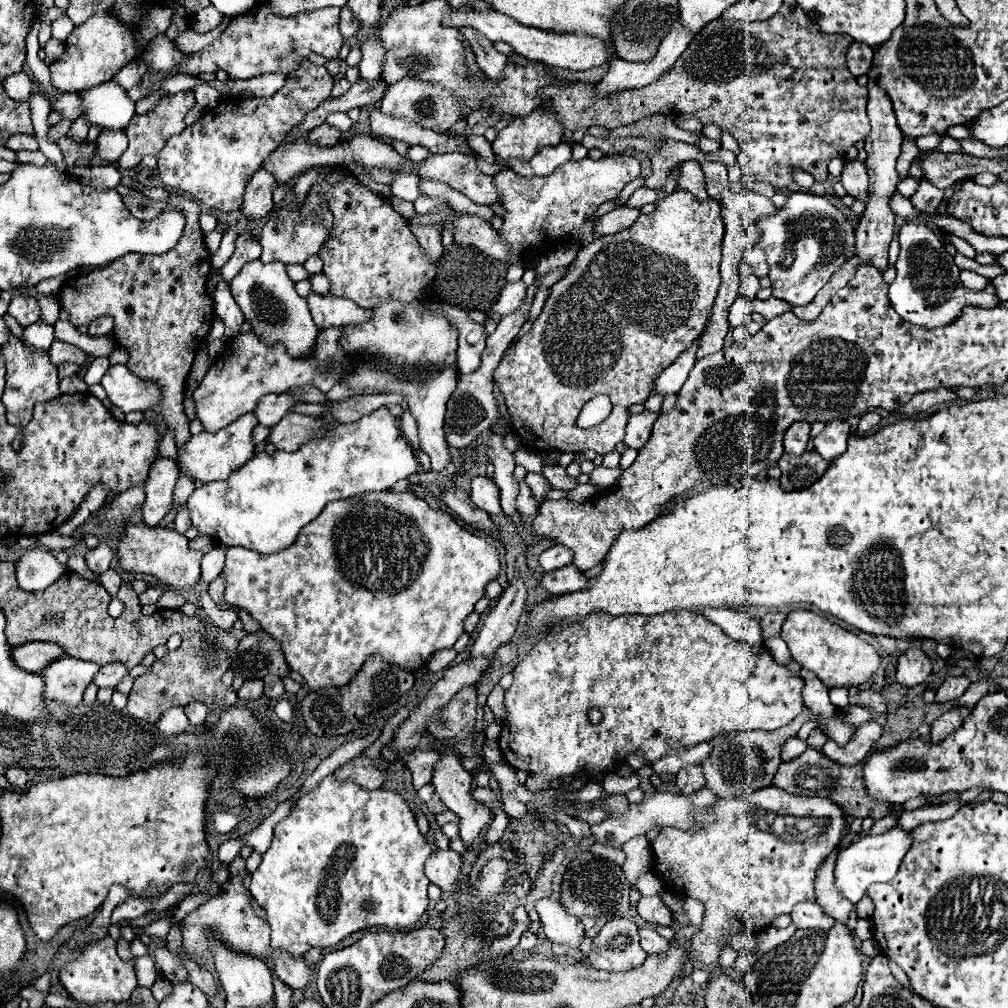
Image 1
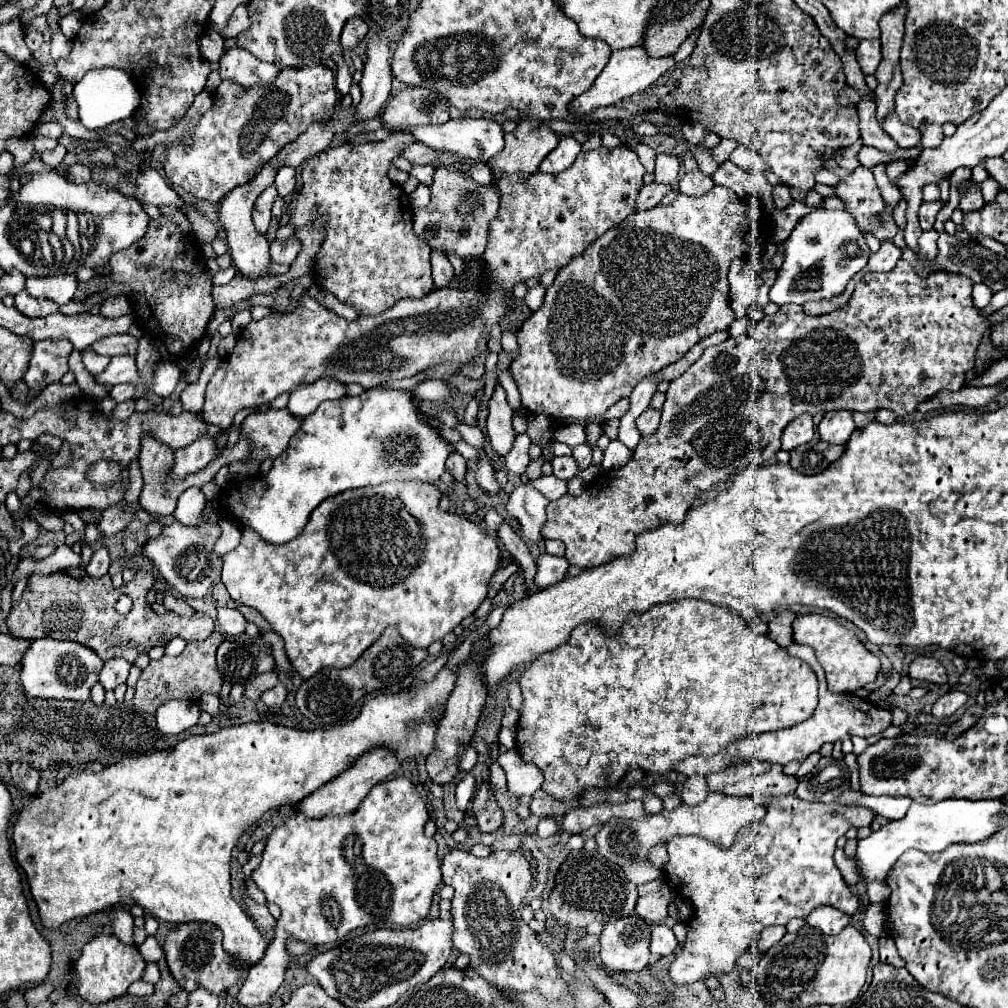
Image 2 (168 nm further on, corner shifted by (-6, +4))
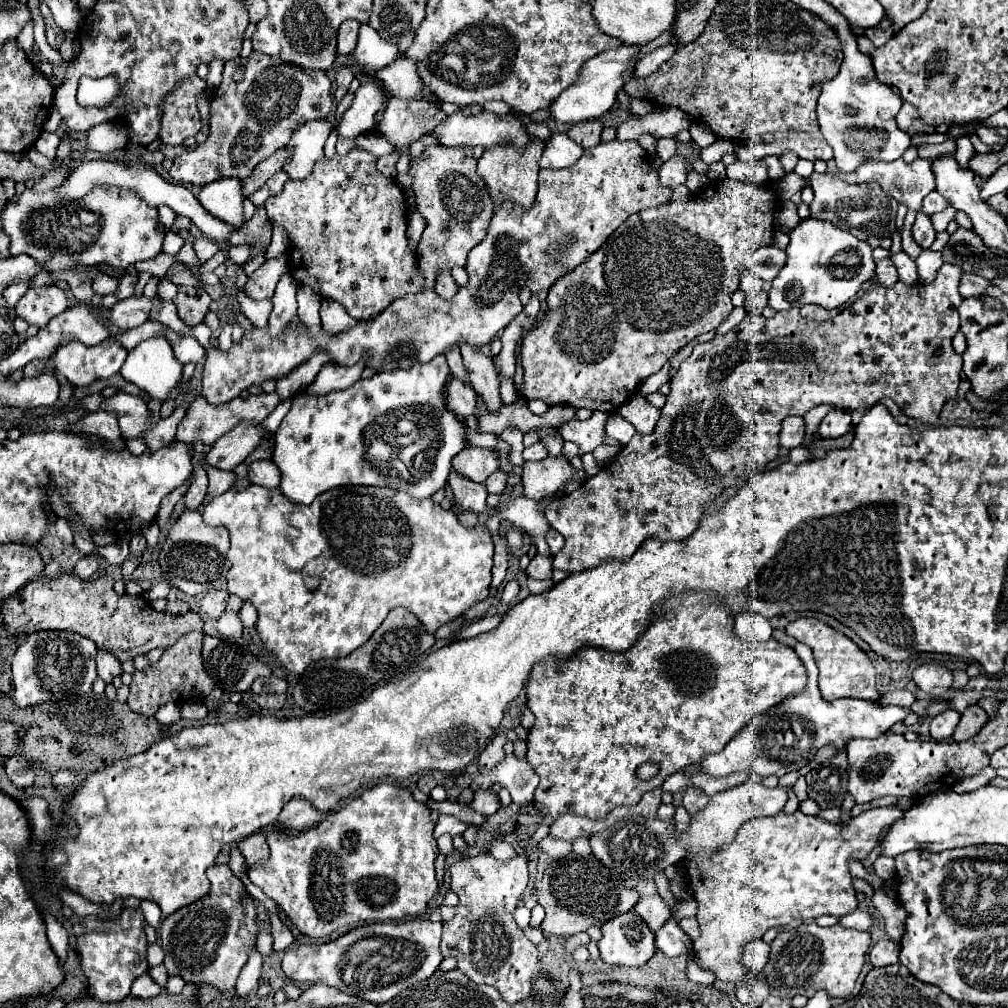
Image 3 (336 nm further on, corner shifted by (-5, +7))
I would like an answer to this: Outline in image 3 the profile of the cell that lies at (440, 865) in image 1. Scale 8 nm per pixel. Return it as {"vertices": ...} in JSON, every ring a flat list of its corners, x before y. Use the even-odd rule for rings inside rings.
{"vertices":[[482,853,474,857,462,855,454,861,450,865,450,889,460,901,456,915,444,923,440,951,444,957,458,959,458,969,464,971,470,981,496,987,508,1003,536,999,534,981,548,977,554,983,554,995,560,995,552,999,558,1007,564,1001,568,985,562,981,560,973,552,973,542,965,536,945,526,939,524,931,514,921,514,909,528,887,528,879,528,861,520,855,498,861,490,853]]}

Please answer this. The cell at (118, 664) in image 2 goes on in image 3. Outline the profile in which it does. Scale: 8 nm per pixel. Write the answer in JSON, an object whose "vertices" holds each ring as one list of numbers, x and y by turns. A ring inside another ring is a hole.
{"vertices":[[98,651,98,655,96,655,96,667,98,667,98,675,106,683,112,683,114,677,122,675,122,663,114,655,110,655,106,651]]}

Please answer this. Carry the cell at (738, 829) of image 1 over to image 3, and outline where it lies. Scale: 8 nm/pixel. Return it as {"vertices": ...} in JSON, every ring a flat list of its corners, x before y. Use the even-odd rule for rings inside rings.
{"vertices":[[878,807,852,817,846,825,830,823,820,817,804,815,802,811,784,813,772,817,758,817,744,823,734,841,722,845,710,853,696,853,686,847,686,855,682,859,686,869,688,887,698,901,698,927,700,937,692,943,692,959,700,969,708,969,716,975,716,979,736,983,744,977,746,967,742,965,744,945,752,939,762,939,762,935,770,927,788,925,794,919,814,919,820,915,842,917,858,907,856,891,852,887,852,875,848,871,848,859,864,859,882,837,882,831,890,827,890,823,898,821,904,813,898,807]]}

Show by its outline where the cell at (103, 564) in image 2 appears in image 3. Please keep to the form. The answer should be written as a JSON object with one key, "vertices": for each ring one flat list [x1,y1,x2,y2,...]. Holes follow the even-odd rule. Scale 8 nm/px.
{"vertices":[[86,555,86,557,82,557,82,559,74,565,74,573,76,573,78,577,82,577,82,579,94,577,96,571,98,571,98,559,96,559,94,555]]}

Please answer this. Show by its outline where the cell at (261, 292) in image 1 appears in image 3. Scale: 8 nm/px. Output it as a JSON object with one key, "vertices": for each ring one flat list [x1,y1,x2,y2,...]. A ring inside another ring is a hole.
{"vertices":[[218,179,218,183,206,185,198,201,202,201,202,207,210,211,216,219,232,225,234,229,244,227,244,217,242,217,242,181,240,179]]}

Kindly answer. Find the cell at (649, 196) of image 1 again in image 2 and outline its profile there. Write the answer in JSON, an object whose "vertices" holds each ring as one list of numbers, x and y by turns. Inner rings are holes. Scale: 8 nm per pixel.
{"vertices":[[657,154,657,166,655,166,655,182,661,184,673,184,679,174,679,160,673,154]]}

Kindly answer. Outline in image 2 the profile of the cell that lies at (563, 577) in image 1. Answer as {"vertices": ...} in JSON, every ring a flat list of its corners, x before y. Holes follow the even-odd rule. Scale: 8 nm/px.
{"vertices":[[539,554,537,558,537,576,535,584,543,590,551,584,557,584,565,578,565,572,569,568,569,562,561,556,551,556,551,554]]}

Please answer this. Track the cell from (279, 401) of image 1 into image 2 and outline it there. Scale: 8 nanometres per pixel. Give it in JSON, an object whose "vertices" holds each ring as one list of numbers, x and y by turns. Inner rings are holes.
{"vertices":[[319,378,315,384,299,386,289,396,289,412,297,418,309,416,325,400,337,400,347,394,347,386,341,382,331,382,331,378]]}

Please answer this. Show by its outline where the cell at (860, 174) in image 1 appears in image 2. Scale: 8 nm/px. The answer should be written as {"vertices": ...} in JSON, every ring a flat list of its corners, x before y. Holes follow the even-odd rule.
{"vertices":[[857,168,847,174,837,186,835,196,845,204,845,212,849,212,861,234,873,234,879,242,893,240,897,234,891,212,887,214,883,196,875,184,873,172,869,168]]}

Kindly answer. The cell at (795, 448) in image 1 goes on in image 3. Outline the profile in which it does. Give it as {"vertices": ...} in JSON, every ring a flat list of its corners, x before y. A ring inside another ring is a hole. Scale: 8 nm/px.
{"vertices":[[792,415,782,421,782,431,780,431,780,447,784,449,796,449,802,447,806,439,806,425,804,417]]}

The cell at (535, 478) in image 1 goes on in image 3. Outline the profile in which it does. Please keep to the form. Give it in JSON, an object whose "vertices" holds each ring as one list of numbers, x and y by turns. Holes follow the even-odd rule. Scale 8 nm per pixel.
{"vertices":[[534,443,532,447,526,447,524,449,524,459,526,461,542,461,542,459,546,459,548,457,548,449,546,449,546,445,544,443]]}

